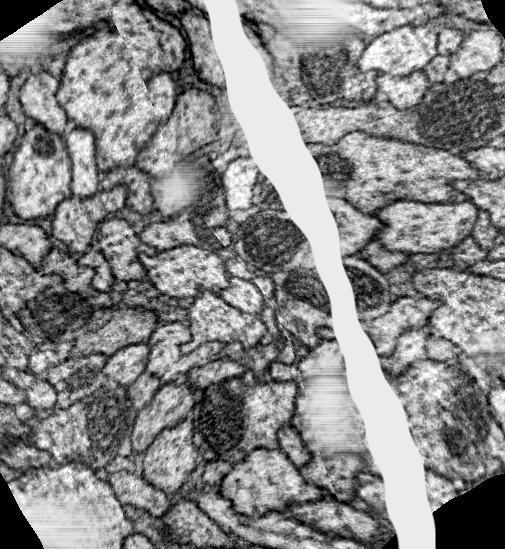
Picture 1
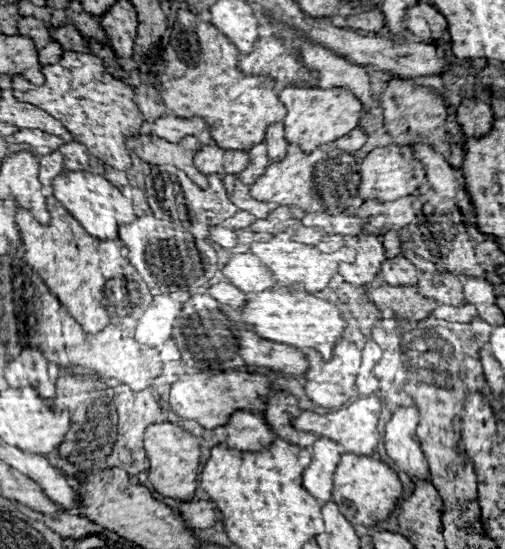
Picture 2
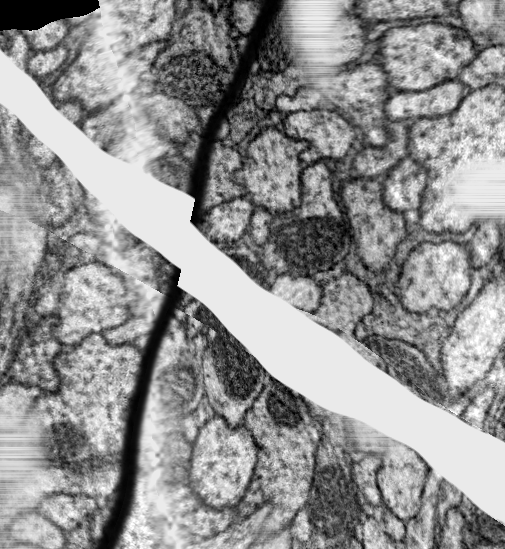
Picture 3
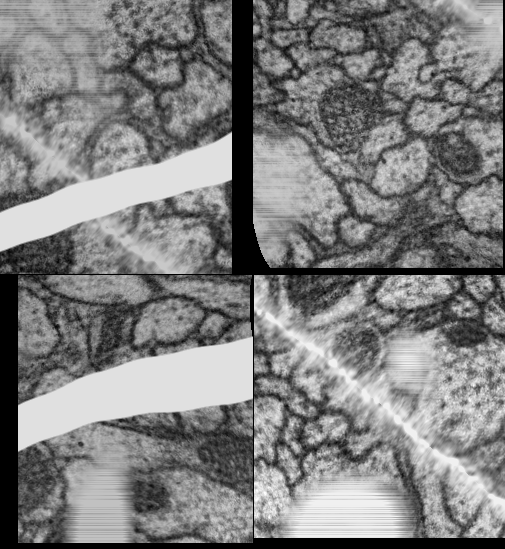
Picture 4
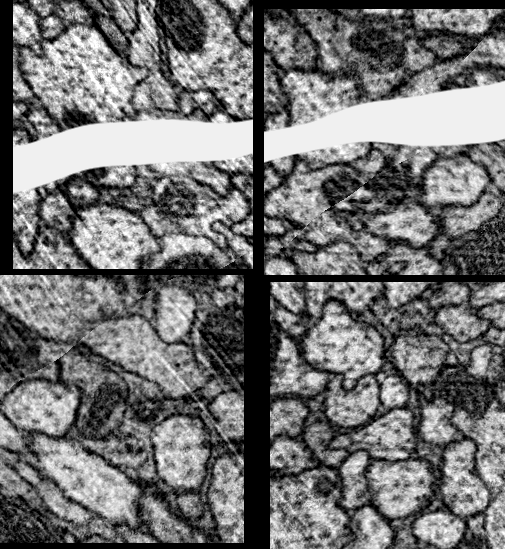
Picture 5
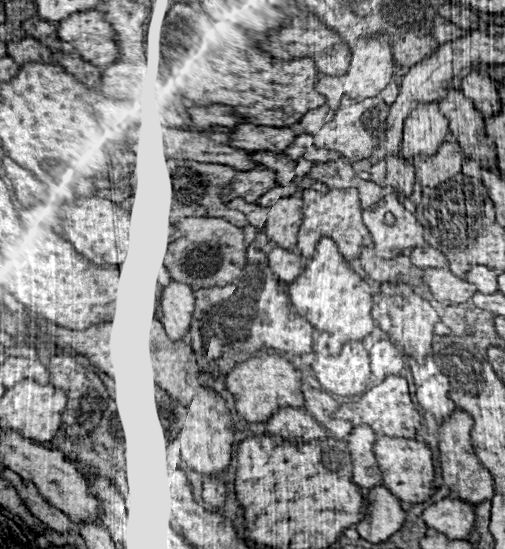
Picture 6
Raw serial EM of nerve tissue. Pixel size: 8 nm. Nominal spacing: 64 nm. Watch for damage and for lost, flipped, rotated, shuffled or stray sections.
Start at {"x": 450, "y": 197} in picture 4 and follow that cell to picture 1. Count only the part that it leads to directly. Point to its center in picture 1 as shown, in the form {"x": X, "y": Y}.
{"x": 212, "y": 472}

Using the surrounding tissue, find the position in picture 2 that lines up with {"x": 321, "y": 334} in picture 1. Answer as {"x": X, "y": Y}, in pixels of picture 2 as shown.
{"x": 200, "y": 180}

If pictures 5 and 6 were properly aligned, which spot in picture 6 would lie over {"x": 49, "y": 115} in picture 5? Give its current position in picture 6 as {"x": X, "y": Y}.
{"x": 22, "y": 164}

